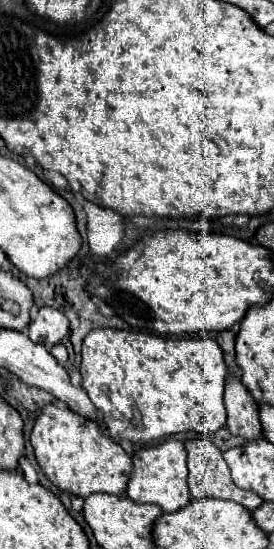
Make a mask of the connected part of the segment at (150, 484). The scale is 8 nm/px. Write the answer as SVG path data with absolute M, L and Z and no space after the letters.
M165 439L151 447L141 447L133 453L133 471L127 483L127 497L135 503L159 505L165 513L179 511L189 503L191 495L187 491L187 451L181 441Z

